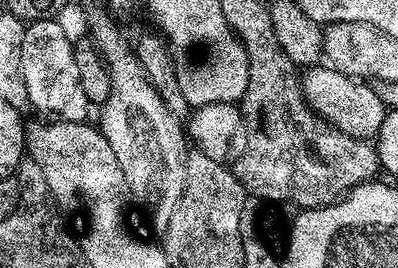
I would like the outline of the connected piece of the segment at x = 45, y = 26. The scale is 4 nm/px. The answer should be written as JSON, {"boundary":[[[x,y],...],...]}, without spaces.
{"boundary":[[[54,18],[31,21],[24,29],[20,68],[23,70],[29,103],[34,108],[36,106],[63,120],[83,123],[88,118],[90,105],[82,91],[81,79],[78,78],[74,52],[71,37],[63,33],[62,26]]]}

